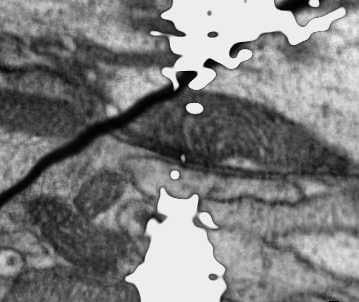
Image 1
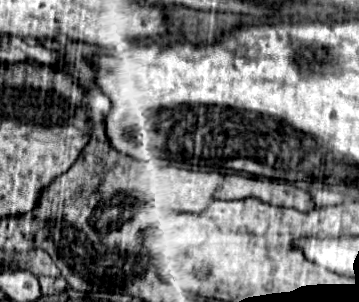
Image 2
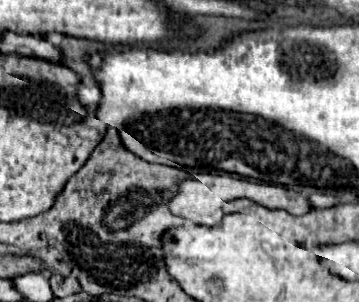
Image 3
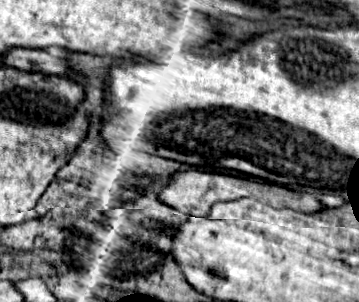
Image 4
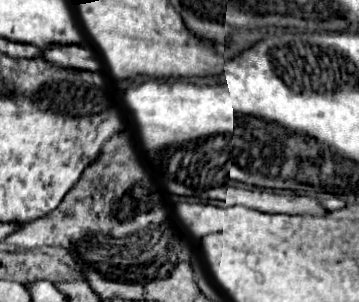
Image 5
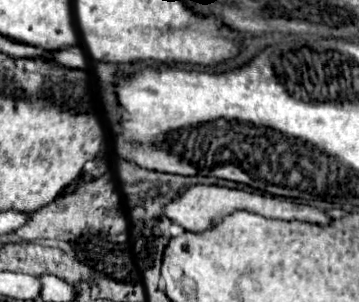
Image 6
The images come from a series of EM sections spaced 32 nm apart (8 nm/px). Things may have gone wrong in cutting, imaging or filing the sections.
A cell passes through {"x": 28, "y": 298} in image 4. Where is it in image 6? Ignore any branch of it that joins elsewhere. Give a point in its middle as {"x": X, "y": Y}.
{"x": 54, "y": 291}

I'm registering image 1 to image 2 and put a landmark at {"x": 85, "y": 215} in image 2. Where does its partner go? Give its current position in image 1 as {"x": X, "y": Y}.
{"x": 74, "y": 196}

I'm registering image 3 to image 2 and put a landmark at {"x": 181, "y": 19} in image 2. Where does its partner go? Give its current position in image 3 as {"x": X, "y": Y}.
{"x": 172, "y": 20}

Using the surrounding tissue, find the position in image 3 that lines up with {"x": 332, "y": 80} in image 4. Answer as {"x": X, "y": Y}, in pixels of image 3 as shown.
{"x": 328, "y": 81}

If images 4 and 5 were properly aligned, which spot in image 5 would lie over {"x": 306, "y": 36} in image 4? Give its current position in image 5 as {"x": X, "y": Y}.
{"x": 298, "y": 40}

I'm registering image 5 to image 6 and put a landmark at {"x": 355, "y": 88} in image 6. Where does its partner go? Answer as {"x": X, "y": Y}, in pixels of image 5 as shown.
{"x": 352, "y": 81}

